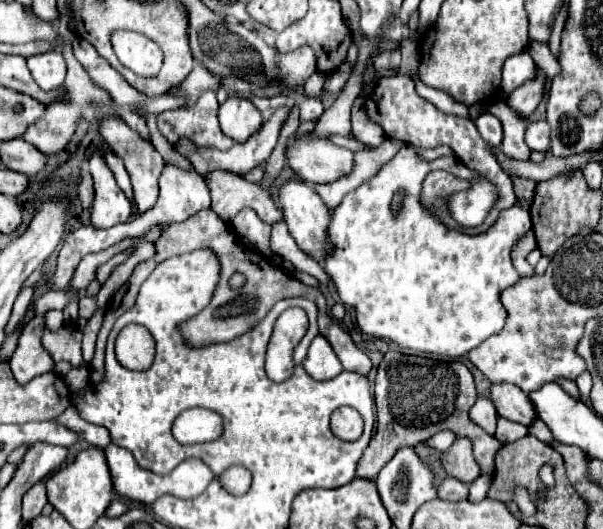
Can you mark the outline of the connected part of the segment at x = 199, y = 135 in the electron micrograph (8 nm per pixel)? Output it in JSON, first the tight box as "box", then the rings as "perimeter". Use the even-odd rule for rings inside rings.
{"box":[157,90,233,150],"perimeter":[[[207,90],[193,108],[167,110],[157,114],[157,128],[169,144],[177,144],[187,138],[197,146],[213,146],[219,150],[231,148],[233,140],[227,138],[217,122],[217,98],[213,90]]]}

